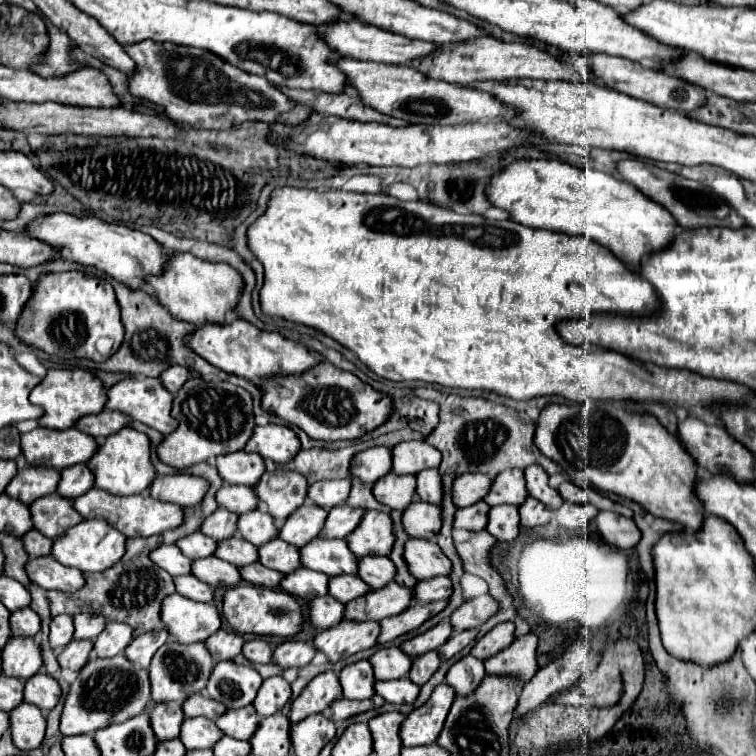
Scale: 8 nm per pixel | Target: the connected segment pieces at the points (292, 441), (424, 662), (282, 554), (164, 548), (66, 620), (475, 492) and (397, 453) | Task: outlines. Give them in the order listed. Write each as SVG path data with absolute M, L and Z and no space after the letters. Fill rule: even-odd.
M279 424L255 426L253 436L249 438L245 450L261 454L265 460L285 464L299 452L299 438L287 426Z
M431 650L429 654L421 654L421 658L411 658L411 662L413 662L413 666L411 666L411 670L409 670L409 678L417 684L417 686L421 686L421 684L425 684L429 678L431 678L431 674L439 668L439 654L437 654L437 650Z
M275 538L273 542L267 542L265 546L259 546L257 554L259 554L259 562L263 566L273 568L283 574L299 568L299 548L287 544L279 538Z
M167 544L153 548L149 552L149 560L155 562L157 566L161 566L163 570L167 570L171 576L189 574L189 568L191 568L191 560L187 556L183 556L177 546L167 546Z
M59 614L49 624L49 644L51 648L65 648L73 640L73 618L69 614Z
M461 474L461 478L453 480L453 486L451 486L453 504L457 508L471 506L477 500L483 500L489 486L491 486L491 478L485 474Z
M407 440L393 446L393 472L417 474L425 468L437 468L441 452L425 440Z

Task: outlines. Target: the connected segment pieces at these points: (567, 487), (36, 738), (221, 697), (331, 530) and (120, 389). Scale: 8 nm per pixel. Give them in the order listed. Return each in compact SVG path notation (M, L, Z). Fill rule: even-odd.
M569 480L561 482L561 486L559 486L557 490L559 490L559 494L561 494L561 498L563 498L563 500L577 502L577 504L587 504L587 502L589 502L589 498L587 498L587 490L583 490L583 488L575 486L575 484L573 484L573 482L569 482Z
M21 702L9 712L9 730L17 748L31 750L37 748L45 736L45 718L37 706Z
M225 660L215 664L205 692L209 698L225 704L227 708L243 708L255 700L261 682L263 678L251 666Z
M347 504L333 506L329 510L329 518L325 520L325 530L321 530L321 536L325 538L345 538L349 532L355 530L363 516L363 508L353 508Z
M125 378L125 380L117 382L115 386L111 386L107 390L105 408L123 412L123 414L131 416L133 420L139 420L139 422L159 430L161 434L169 434L177 426L177 422L169 414L171 412L171 402L173 402L173 394L169 394L163 388L159 378Z

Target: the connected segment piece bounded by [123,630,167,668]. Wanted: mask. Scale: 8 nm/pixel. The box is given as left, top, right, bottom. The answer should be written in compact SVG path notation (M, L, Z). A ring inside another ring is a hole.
M151 630L145 632L137 638L133 638L133 642L123 650L123 654L137 666L147 668L155 650L167 640L167 632L165 630Z

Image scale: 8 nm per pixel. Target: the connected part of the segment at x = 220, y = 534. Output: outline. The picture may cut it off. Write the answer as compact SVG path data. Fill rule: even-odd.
M217 508L213 514L209 514L209 516L201 522L199 530L201 530L205 536L217 540L217 542L219 542L219 540L225 540L225 538L233 536L235 530L237 530L237 514L225 510L225 508Z

